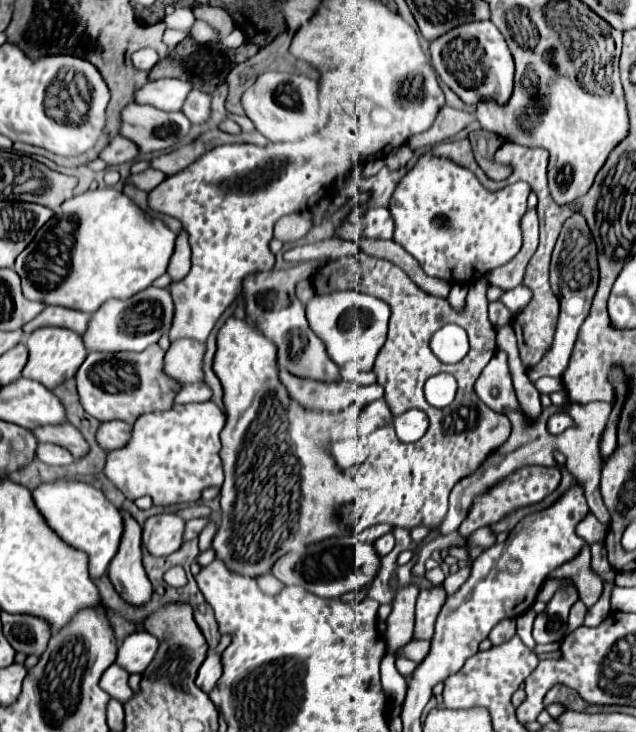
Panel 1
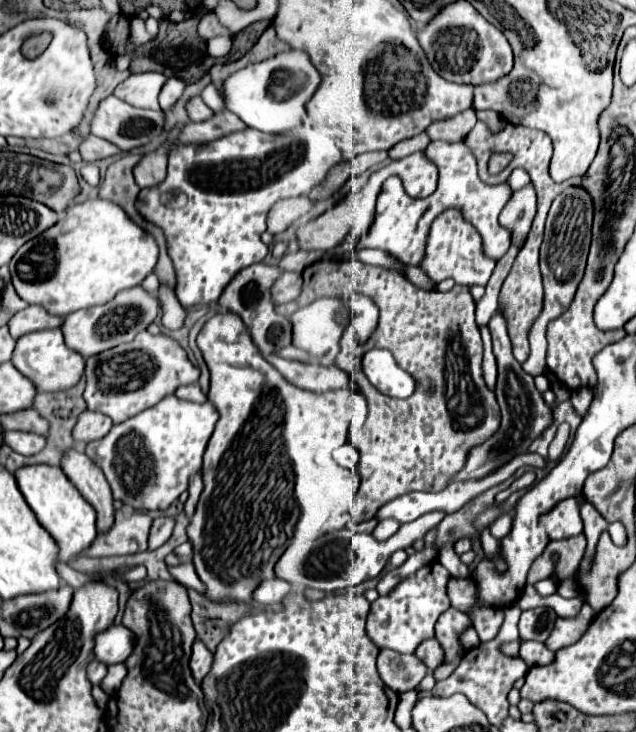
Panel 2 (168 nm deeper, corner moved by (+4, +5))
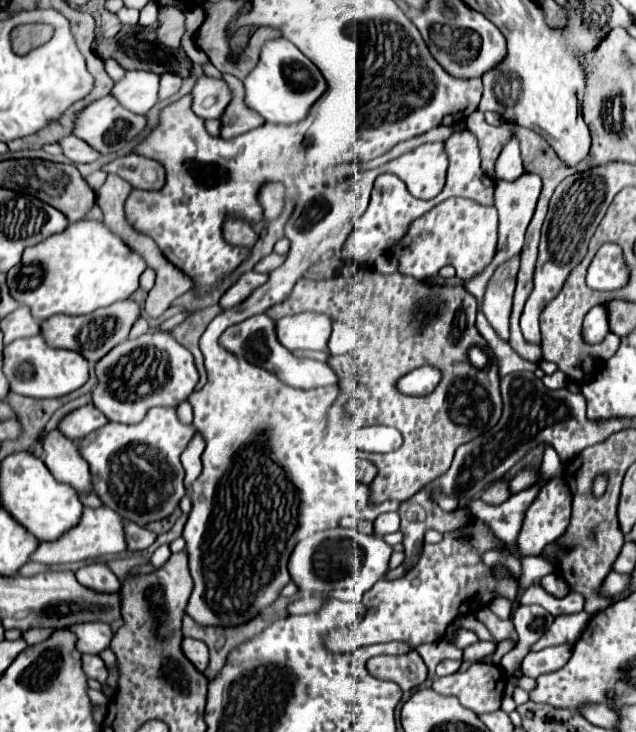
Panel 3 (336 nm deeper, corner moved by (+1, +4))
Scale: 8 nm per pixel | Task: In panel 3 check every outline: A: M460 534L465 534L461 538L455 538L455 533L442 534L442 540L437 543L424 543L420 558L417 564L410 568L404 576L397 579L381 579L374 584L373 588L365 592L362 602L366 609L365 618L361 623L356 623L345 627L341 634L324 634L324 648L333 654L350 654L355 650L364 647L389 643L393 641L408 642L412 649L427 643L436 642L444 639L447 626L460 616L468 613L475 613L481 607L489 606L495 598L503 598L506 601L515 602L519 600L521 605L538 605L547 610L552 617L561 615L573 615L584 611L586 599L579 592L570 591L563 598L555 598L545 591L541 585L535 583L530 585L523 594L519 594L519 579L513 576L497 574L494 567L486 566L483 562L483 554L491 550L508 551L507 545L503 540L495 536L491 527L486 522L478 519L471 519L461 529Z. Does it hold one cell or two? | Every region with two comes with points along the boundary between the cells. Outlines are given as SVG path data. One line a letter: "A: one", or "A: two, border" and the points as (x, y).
A: one

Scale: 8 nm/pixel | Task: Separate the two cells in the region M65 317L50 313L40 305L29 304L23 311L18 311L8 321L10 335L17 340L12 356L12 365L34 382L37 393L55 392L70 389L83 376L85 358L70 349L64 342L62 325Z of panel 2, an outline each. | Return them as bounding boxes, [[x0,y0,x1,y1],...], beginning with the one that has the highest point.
[[8,304,65,340],[11,328,85,393]]

